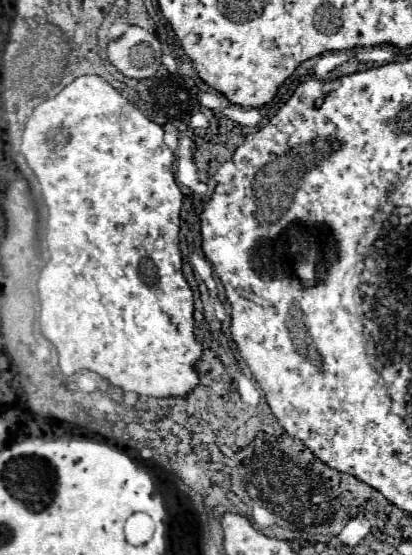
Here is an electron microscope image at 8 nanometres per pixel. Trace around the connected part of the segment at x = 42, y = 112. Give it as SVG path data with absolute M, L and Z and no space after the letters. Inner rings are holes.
M81 75L73 79L57 97L39 103L25 125L25 135L21 143L21 155L35 173L43 201L47 205L47 249L49 261L41 269L37 293L41 295L41 333L47 337L59 355L59 369L63 375L73 375L81 369L93 371L107 379L111 385L121 387L123 391L133 391L145 397L187 397L199 385L199 373L195 371L197 361L201 359L203 347L193 333L193 291L181 271L181 251L179 251L179 211L183 203L183 193L175 183L173 163L175 155L163 143L163 129L147 119L129 99L125 99L115 87L105 79L95 75Z

